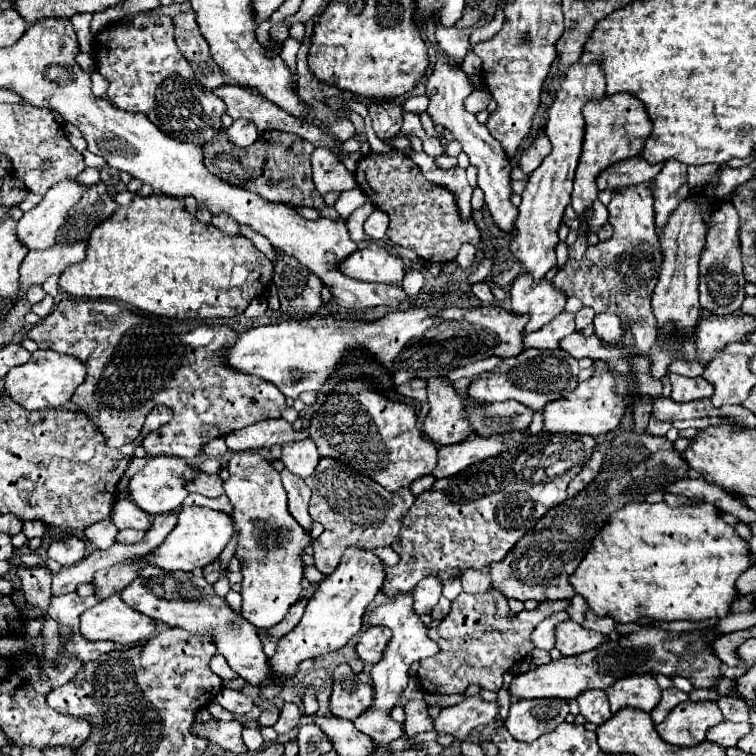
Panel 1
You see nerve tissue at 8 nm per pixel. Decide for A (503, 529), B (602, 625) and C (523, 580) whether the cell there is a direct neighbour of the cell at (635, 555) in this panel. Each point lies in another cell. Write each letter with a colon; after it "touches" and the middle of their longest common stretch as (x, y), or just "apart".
A: apart
B: touches (603, 615)
C: touches (593, 538)

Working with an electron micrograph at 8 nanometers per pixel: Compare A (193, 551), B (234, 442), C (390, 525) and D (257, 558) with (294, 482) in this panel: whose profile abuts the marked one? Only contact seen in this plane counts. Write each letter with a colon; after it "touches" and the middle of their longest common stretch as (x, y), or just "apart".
A: apart
B: apart
C: touches (309, 500)
D: touches (287, 505)

